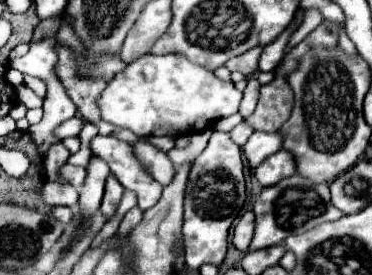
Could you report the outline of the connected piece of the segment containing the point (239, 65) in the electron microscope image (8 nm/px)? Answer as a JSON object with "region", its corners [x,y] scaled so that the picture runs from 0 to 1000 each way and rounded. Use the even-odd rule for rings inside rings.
{"region":[[[680,171],[680,178],[669,178],[664,193],[653,193],[653,200],[642,200],[642,207],[626,207],[621,222],[610,222],[610,251],[616,251],[616,258],[648,258],[653,273],[685,265],[702,185],[707,185],[702,171]]]}

